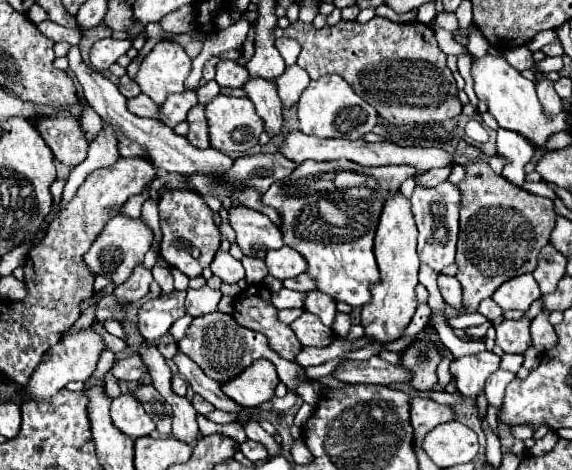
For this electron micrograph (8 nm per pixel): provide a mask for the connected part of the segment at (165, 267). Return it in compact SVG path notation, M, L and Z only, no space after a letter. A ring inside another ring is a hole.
M159 257L151 271L153 271L155 281L161 285L163 293L171 293L171 291L173 291L173 275L171 275L171 267L169 267L169 263L167 263L163 257Z

